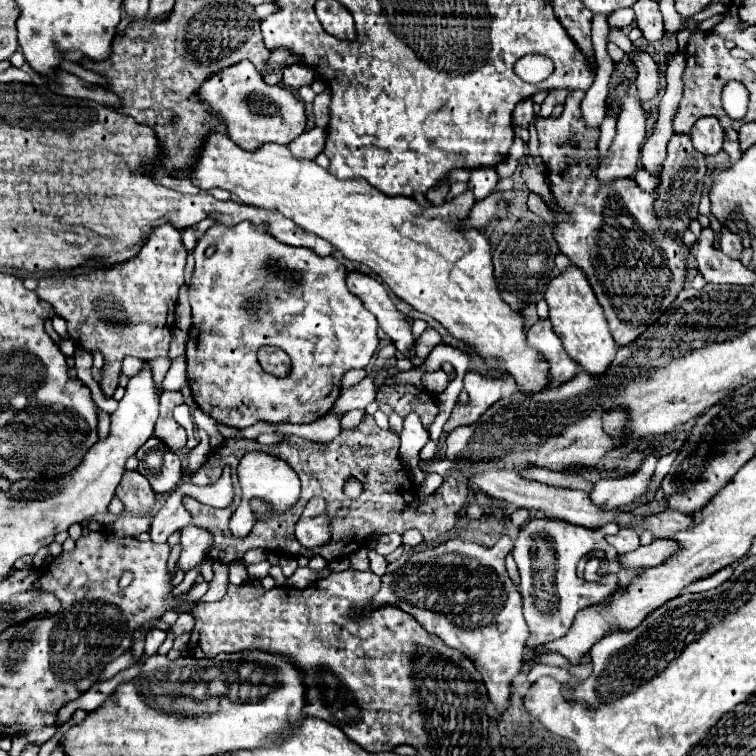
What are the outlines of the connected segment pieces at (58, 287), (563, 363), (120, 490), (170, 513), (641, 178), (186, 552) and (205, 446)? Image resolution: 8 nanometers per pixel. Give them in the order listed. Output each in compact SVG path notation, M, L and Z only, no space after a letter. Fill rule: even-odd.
M163 224L149 234L149 240L137 256L119 266L91 270L75 278L39 280L35 288L37 296L53 304L55 312L67 320L69 336L81 348L89 352L99 350L105 356L105 372L99 382L105 396L113 396L119 386L121 360L125 356L135 356L139 360L167 356L177 294L185 284L185 260L187 250L181 242L181 230L173 228L173 224ZM103 310L111 310L111 314L117 310L125 320L105 320L101 316Z
M549 318L537 320L527 330L527 342L529 346L539 348L539 352L545 356L545 362L549 364L549 384L557 386L569 382L581 370L579 364L573 364L573 360L569 360L569 354L565 352L561 338L553 332Z
M125 470L121 484L117 486L115 496L123 502L125 510L137 516L153 516L157 494L153 492L149 480L141 476L137 470Z
M186 477L186 479L183 481L182 485L180 485L178 487L177 490L175 490L175 492L171 492L171 494L169 494L169 498L167 498L167 502L165 502L165 506L163 506L163 508L161 508L161 510L159 510L159 512L157 512L157 516L153 516L153 524L151 524L151 530L149 530L149 534L151 534L151 542L155 542L155 544L163 544L163 542L167 542L167 538L169 538L169 534L173 534L173 532L175 532L175 530L181 530L181 528L183 528L183 526L189 526L189 524L191 524L191 516L189 516L189 512L187 512L187 508L185 508L185 506L183 506L183 498L185 497L185 494L187 494L187 492L185 492L185 490L183 490L183 484L185 484L185 482L189 482L189 484L193 484L190 480L190 477Z
M643 168L643 170L639 170L639 172L635 174L635 182L637 182L637 186L639 186L643 192L653 192L653 190L657 188L657 184L659 184L659 176L649 174L649 172Z
M189 526L181 530L181 546L183 552L177 560L177 564L187 572L191 568L195 568L207 554L207 550L213 544L213 534L205 532L205 528L197 528L197 526Z
M198 429L198 435L200 437L200 443L190 451L186 466L190 474L198 470L199 466L205 461L205 458L212 452L208 434L203 429Z

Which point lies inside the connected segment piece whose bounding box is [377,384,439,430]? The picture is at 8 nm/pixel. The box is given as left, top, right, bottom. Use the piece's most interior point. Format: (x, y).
(403, 399)

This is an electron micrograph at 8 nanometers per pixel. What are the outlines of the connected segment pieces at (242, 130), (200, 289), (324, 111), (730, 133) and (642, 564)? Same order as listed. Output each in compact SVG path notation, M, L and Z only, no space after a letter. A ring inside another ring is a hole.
M243 60L231 68L223 68L223 74L215 72L209 76L203 80L195 96L227 126L229 138L243 150L257 150L265 142L289 144L305 130L303 102L281 86L265 84L249 60ZM243 78L247 78L247 82L243 82Z
M243 222L243 224L237 224L233 228L229 226L223 226L223 224L213 224L197 242L195 250L193 250L193 256L195 256L195 272L193 272L193 292L191 292L191 286L189 286L189 302L191 302L191 308L193 308L193 324L191 324L191 330L189 330L189 342L187 342L187 378L189 378L189 386L193 390L193 400L197 402L197 406L209 414L213 420L225 424L225 426L231 426L231 428L249 428L255 424L255 420L267 420L267 422L291 422L291 424L307 424L307 422L313 422L321 416L325 416L335 400L339 398L339 392L341 392L341 378L347 370L351 368L365 368L371 360L371 356L375 354L377 346L379 346L379 336L377 336L377 318L363 308L361 300L357 296L353 296L349 290L347 290L347 284L345 284L345 266L339 264L335 258L331 256L317 256L315 252L311 252L309 248L295 248L295 246L287 246L287 244L281 244L275 236L269 236L269 232L265 232L265 228L257 228L255 224L249 224L249 222ZM267 344L273 344L273 346L279 346L283 348L289 358L291 358L291 374L289 378L275 378L275 376L269 376L259 360L257 360L257 350L261 346L267 346Z
M329 90L317 94L315 100L313 100L315 126L319 126L319 128L327 128L327 124L329 124L329 102L331 102L331 94L329 94Z
M725 130L725 142L723 142L723 150L729 154L729 162L735 164L741 158L741 146L739 146L739 136L735 130Z
M657 538L647 546L639 546L635 552L619 556L619 562L627 568L651 568L663 564L669 556L681 552L681 544L673 538Z

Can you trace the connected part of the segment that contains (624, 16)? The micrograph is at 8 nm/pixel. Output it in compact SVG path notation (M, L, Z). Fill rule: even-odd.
M619 8L619 10L613 10L613 12L609 14L609 24L611 24L611 26L625 28L625 26L629 26L633 20L635 20L635 16L633 16L633 10L631 10L631 8Z

